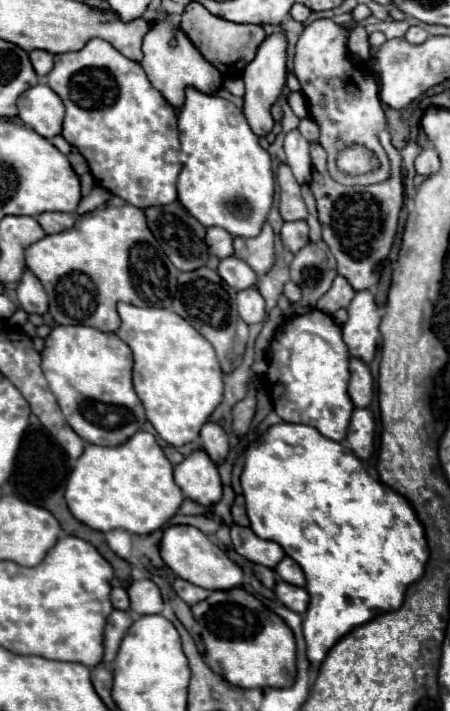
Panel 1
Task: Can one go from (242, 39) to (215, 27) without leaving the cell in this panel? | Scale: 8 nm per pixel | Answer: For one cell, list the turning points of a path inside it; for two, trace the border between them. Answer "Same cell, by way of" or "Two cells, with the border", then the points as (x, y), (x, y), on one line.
Same cell, by way of (229, 38)

